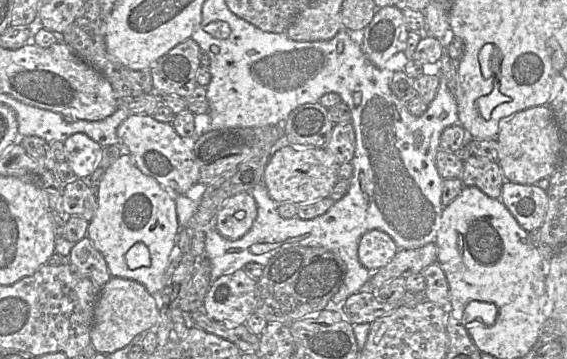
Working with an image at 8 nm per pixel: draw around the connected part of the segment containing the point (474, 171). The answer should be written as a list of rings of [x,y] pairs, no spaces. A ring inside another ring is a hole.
[[[471,155],[464,162],[461,180],[465,187],[475,186],[487,196],[501,200],[504,176],[497,161]]]

